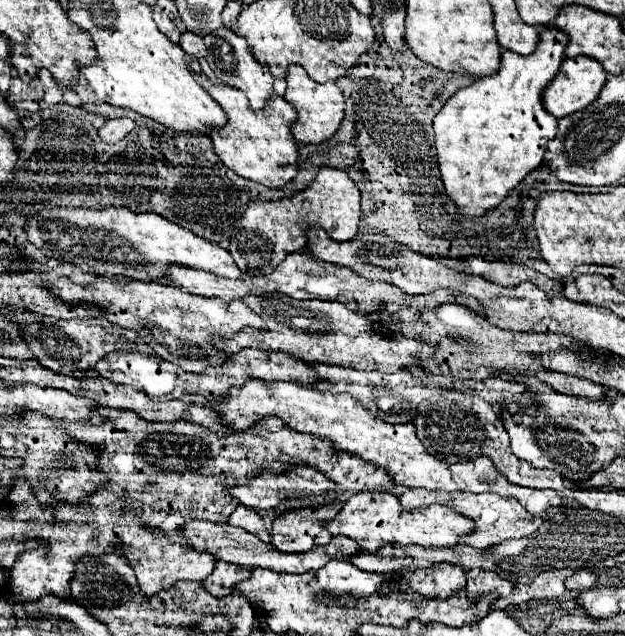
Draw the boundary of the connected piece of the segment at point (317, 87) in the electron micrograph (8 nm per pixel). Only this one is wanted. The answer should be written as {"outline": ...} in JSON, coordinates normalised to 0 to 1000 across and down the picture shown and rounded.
{"outline":[[[467,102],[461,105],[461,115],[458,115],[458,146],[454,146],[454,156],[461,162],[467,162],[467,168],[474,171],[477,184],[474,190],[467,193],[467,212],[477,225],[512,225],[518,219],[528,219],[547,184],[550,184],[550,149],[547,143],[538,137],[538,131],[525,127],[525,131],[506,131],[493,121],[493,115],[480,105],[480,102]]]}

